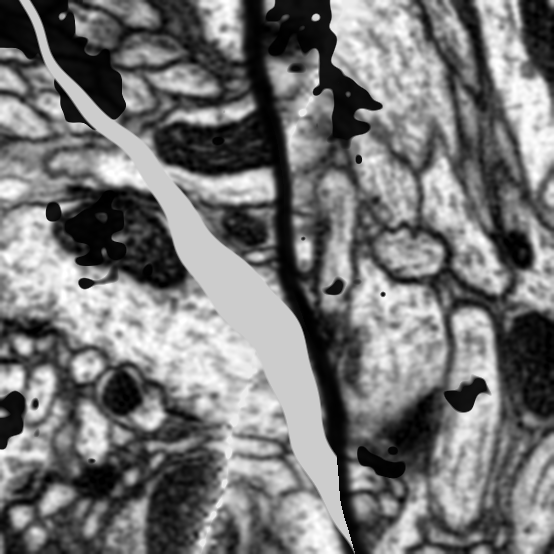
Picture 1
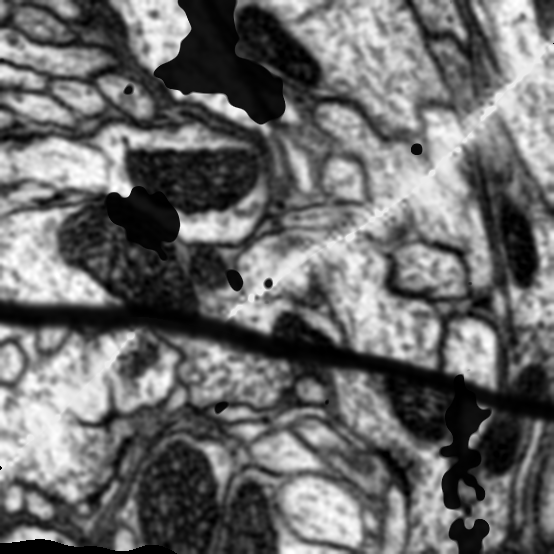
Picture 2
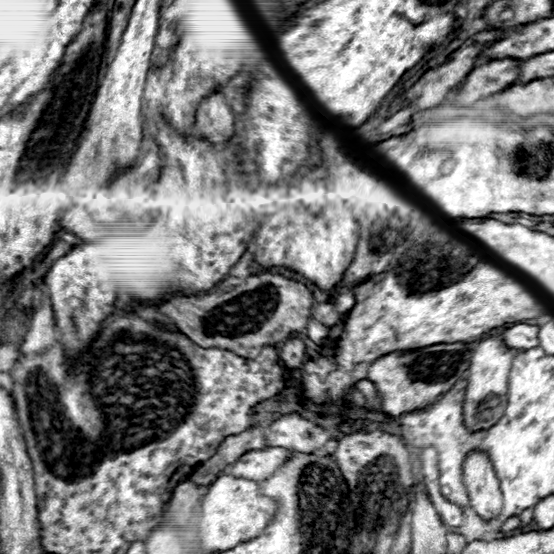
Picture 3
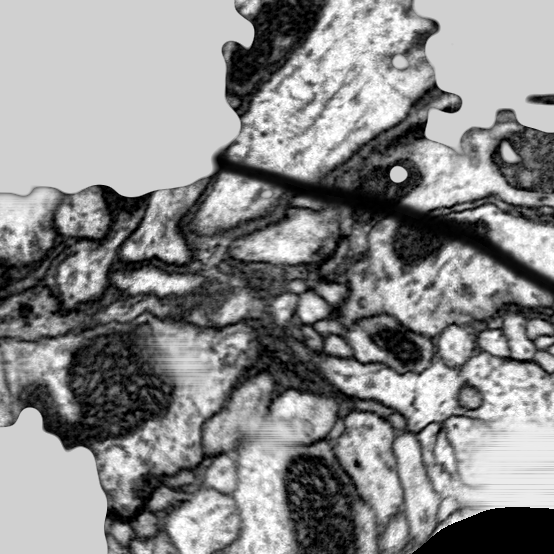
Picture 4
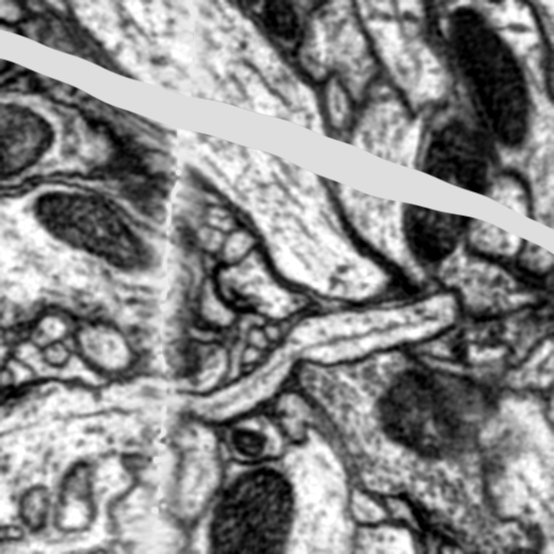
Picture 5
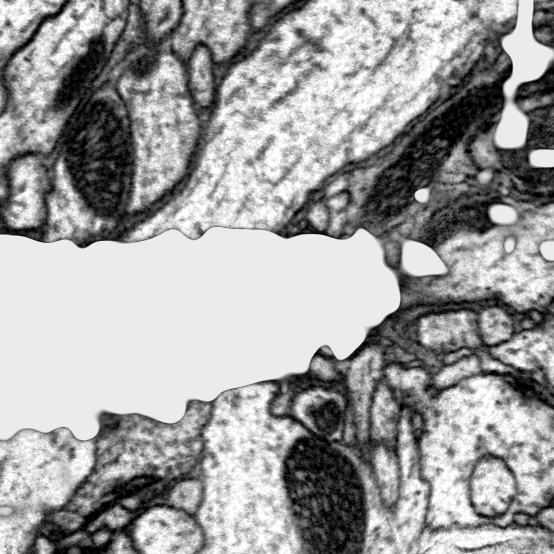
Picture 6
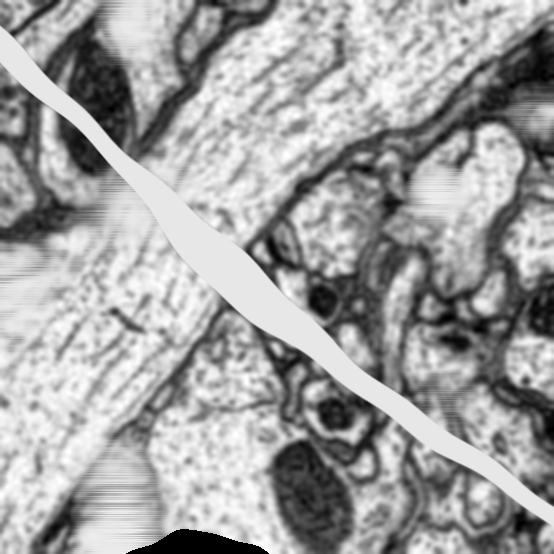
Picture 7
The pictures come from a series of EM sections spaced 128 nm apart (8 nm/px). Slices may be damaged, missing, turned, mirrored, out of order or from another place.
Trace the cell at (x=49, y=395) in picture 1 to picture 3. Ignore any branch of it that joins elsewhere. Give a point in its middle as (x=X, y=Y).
(x=553, y=342)

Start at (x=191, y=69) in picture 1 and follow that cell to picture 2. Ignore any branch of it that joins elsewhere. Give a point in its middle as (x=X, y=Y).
(x=133, y=99)

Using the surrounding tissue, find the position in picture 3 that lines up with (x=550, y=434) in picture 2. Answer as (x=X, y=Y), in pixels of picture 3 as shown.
(x=10, y=437)

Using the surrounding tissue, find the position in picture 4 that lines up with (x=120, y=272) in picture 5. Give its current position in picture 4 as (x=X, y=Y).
(x=436, y=247)

